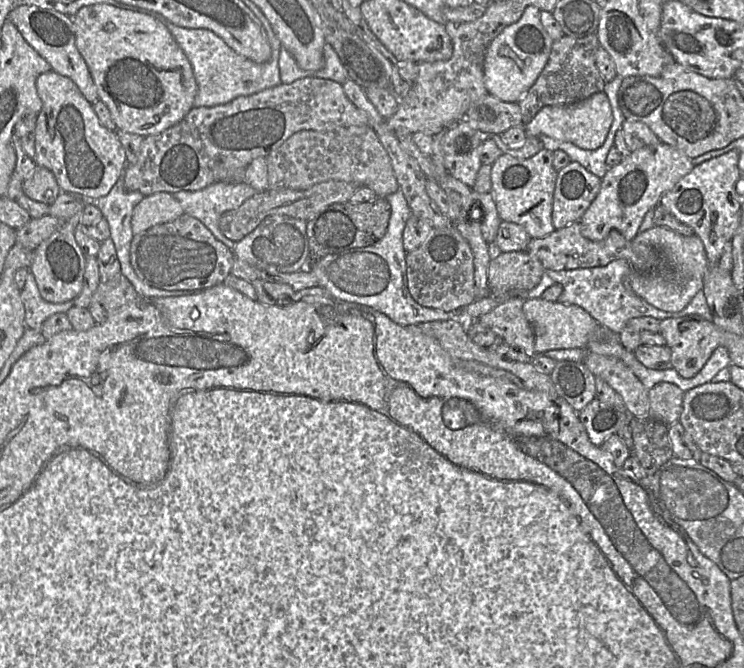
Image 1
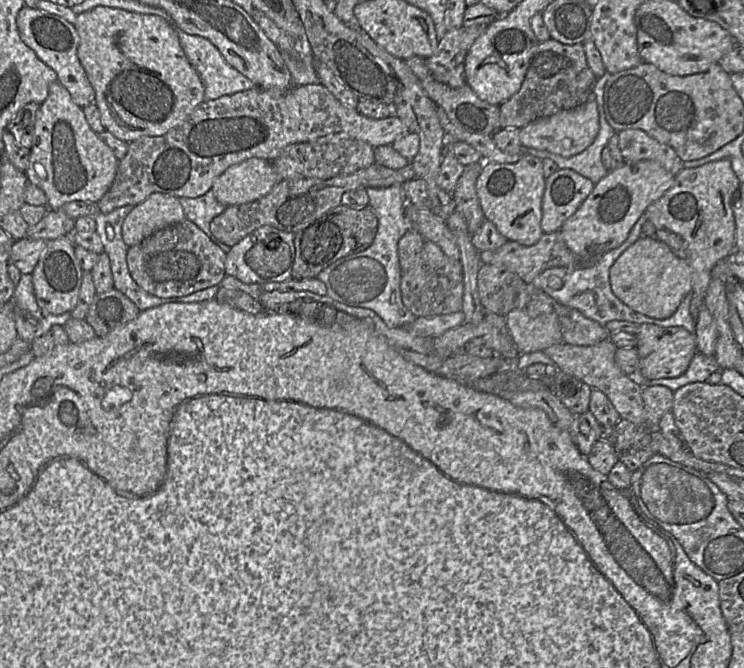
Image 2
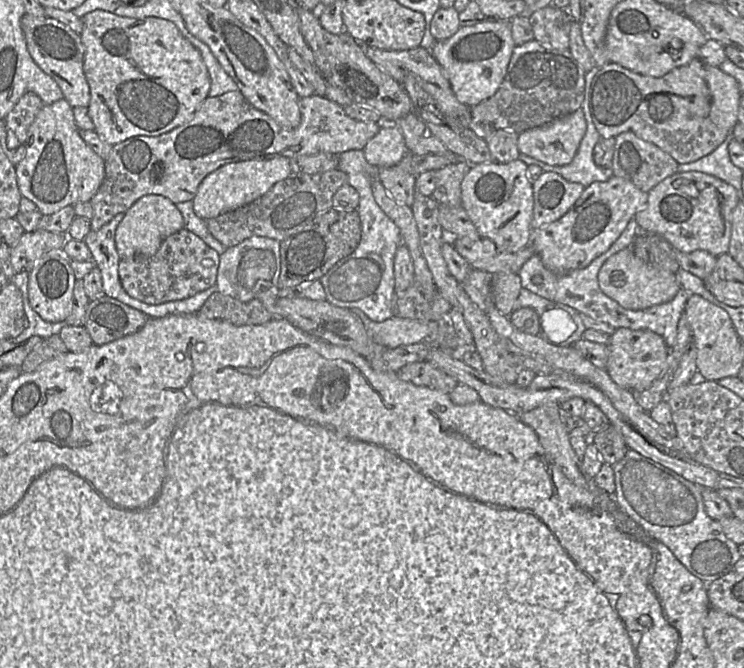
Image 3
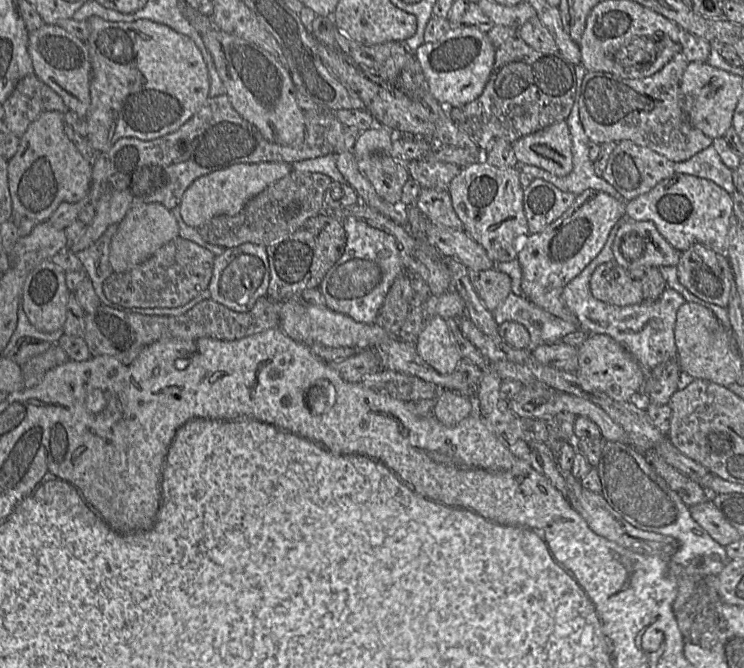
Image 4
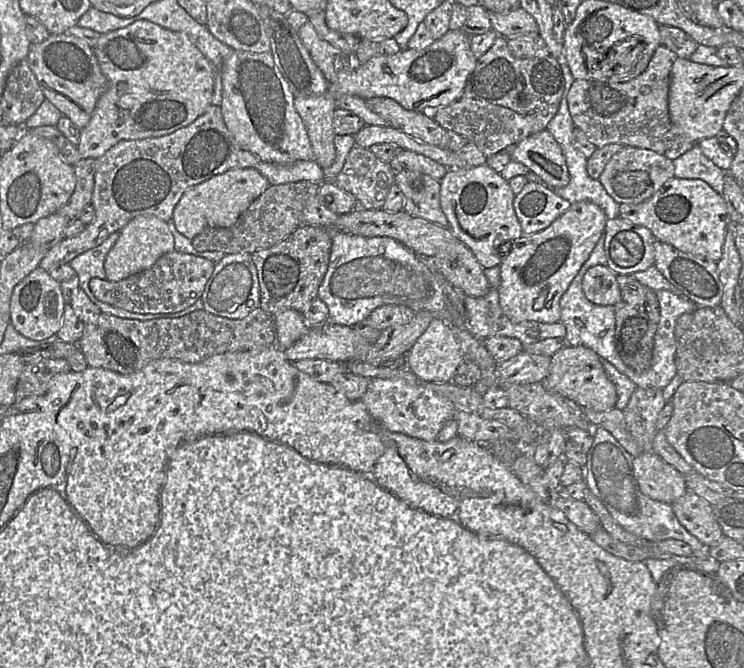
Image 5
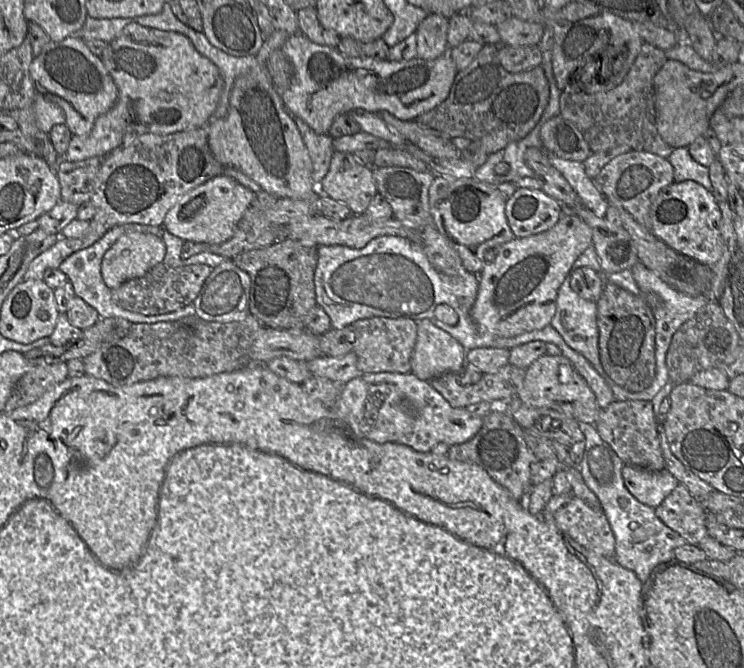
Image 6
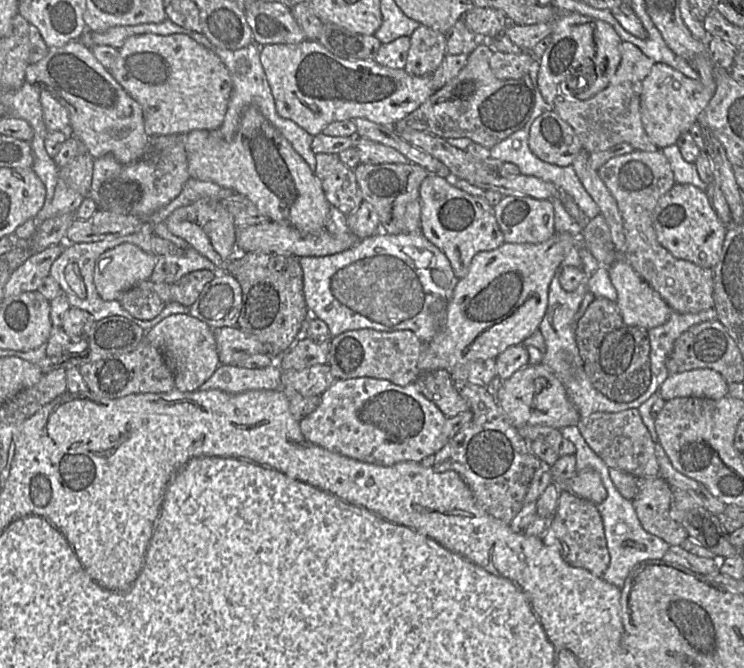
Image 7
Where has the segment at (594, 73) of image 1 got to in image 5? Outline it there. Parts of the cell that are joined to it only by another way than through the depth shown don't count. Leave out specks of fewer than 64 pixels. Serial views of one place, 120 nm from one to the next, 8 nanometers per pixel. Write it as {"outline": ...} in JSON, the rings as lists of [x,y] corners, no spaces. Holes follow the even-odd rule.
{"outline":[[[498,36],[491,48],[478,58],[461,98],[434,110],[431,115],[442,128],[467,138],[489,158],[545,130],[574,81],[565,59],[551,55],[517,58],[508,48],[508,39]]]}

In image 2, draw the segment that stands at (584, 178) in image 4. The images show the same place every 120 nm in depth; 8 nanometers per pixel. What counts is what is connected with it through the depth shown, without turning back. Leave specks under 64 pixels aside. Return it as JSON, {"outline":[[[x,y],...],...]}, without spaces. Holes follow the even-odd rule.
{"outline":[[[600,116],[600,130],[594,142],[580,154],[565,158],[544,150],[523,148],[525,152],[553,160],[559,169],[571,169],[597,184],[608,174],[601,161],[602,150],[608,145],[611,136],[616,131],[608,124],[605,116]]]}

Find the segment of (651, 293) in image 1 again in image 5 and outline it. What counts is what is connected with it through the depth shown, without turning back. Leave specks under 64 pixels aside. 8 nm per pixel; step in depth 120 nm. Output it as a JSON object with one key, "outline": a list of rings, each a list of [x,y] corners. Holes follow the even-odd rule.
{"outline":[[[607,265],[589,268],[582,281],[582,289],[587,299],[598,305],[617,304],[621,299],[617,276]]]}

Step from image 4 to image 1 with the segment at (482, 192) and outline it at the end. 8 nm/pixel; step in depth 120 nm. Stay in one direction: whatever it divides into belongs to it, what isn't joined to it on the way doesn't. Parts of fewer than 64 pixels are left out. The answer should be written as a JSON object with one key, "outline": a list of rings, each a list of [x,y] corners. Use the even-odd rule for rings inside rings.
{"outline":[[[542,149],[534,156],[518,159],[503,154],[492,164],[491,194],[503,222],[521,225],[532,239],[543,238],[556,230],[552,222],[553,195],[558,171],[553,167],[553,152]]]}

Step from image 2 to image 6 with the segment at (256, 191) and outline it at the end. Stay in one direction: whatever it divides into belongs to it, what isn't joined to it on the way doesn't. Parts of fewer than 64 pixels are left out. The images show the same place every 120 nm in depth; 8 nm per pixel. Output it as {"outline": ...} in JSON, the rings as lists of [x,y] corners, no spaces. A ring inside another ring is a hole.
{"outline":[[[218,175],[182,196],[166,214],[163,227],[184,242],[222,243],[234,235],[254,198],[255,193],[234,178]]]}

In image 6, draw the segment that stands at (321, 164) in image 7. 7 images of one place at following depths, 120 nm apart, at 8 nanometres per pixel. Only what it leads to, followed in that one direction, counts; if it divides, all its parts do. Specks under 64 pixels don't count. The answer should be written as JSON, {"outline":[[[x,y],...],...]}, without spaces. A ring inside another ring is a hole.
{"outline":[[[334,152],[328,173],[318,185],[320,194],[346,204],[353,214],[364,214],[377,195],[373,168],[359,164],[352,153]]]}

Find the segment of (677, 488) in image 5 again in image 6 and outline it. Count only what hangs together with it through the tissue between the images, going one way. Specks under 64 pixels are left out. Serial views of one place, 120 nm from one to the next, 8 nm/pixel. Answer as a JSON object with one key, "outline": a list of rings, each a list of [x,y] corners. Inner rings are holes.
{"outline":[[[624,464],[622,477],[628,491],[642,504],[656,508],[680,483],[666,469],[649,471]]]}

